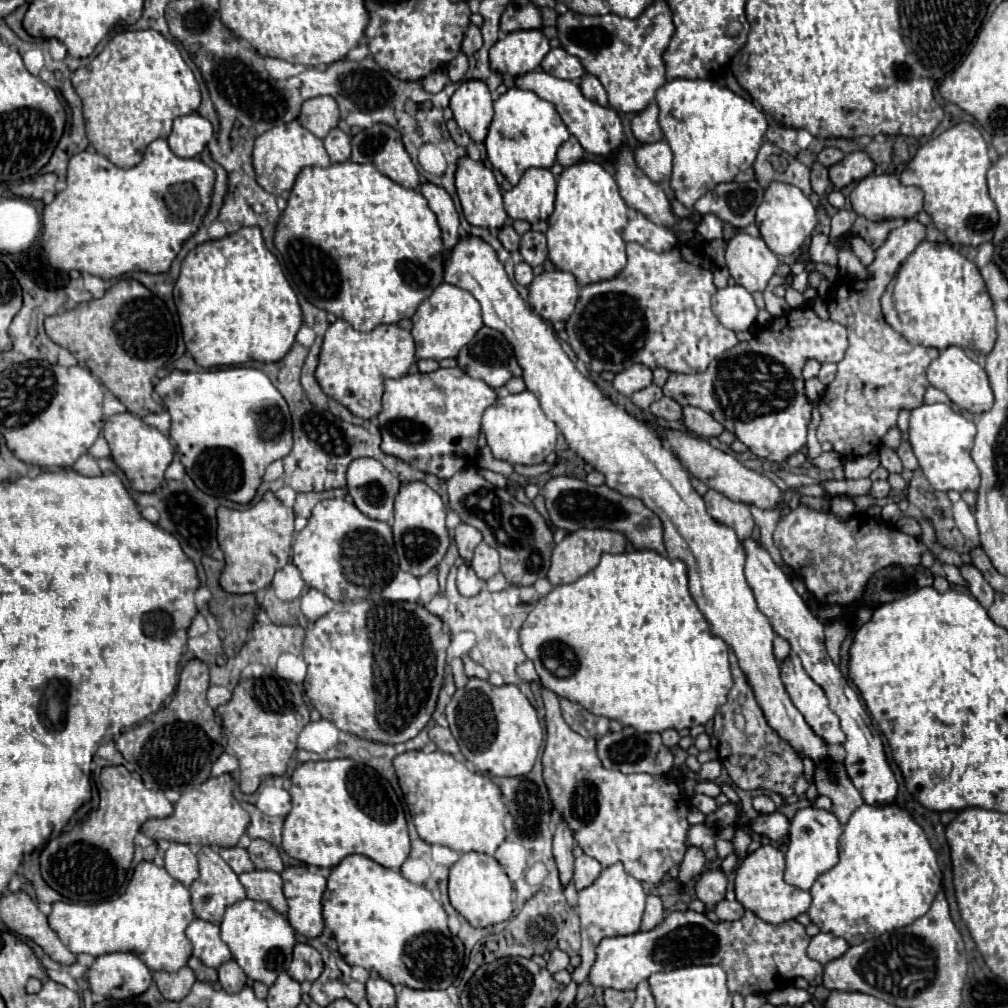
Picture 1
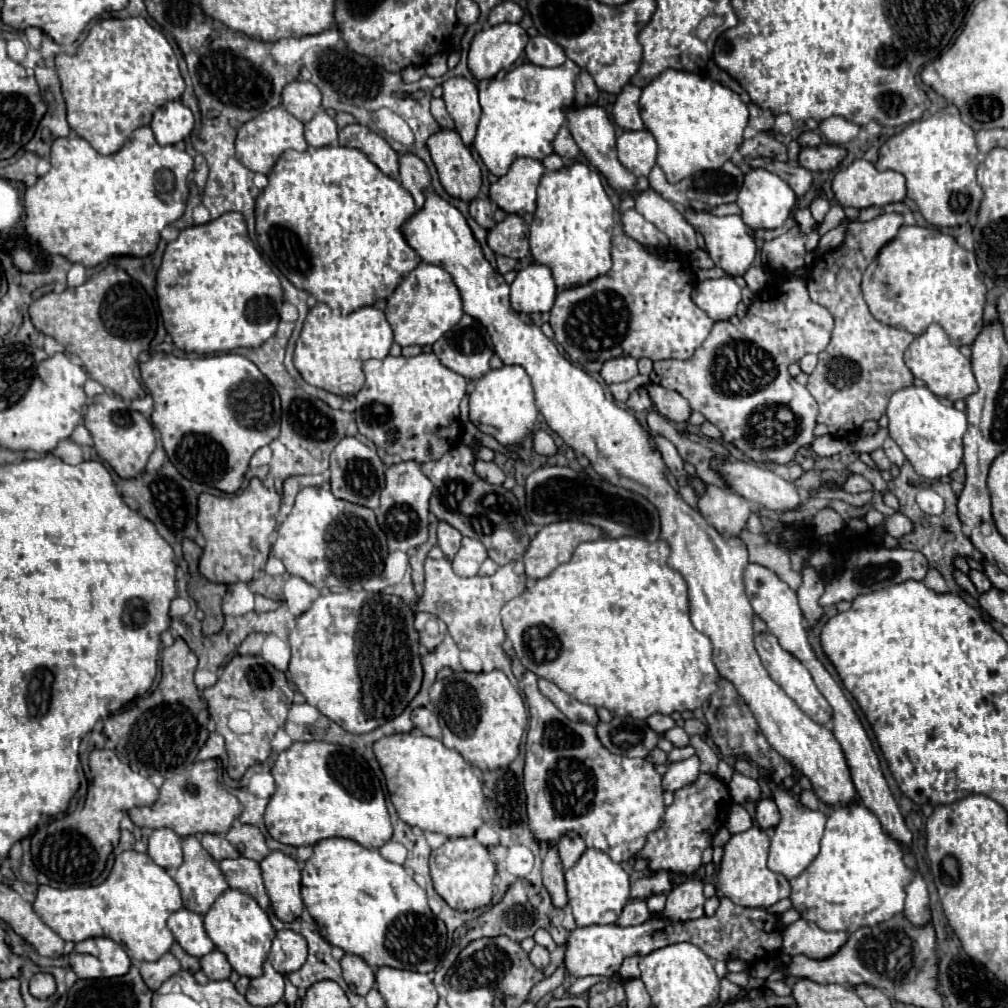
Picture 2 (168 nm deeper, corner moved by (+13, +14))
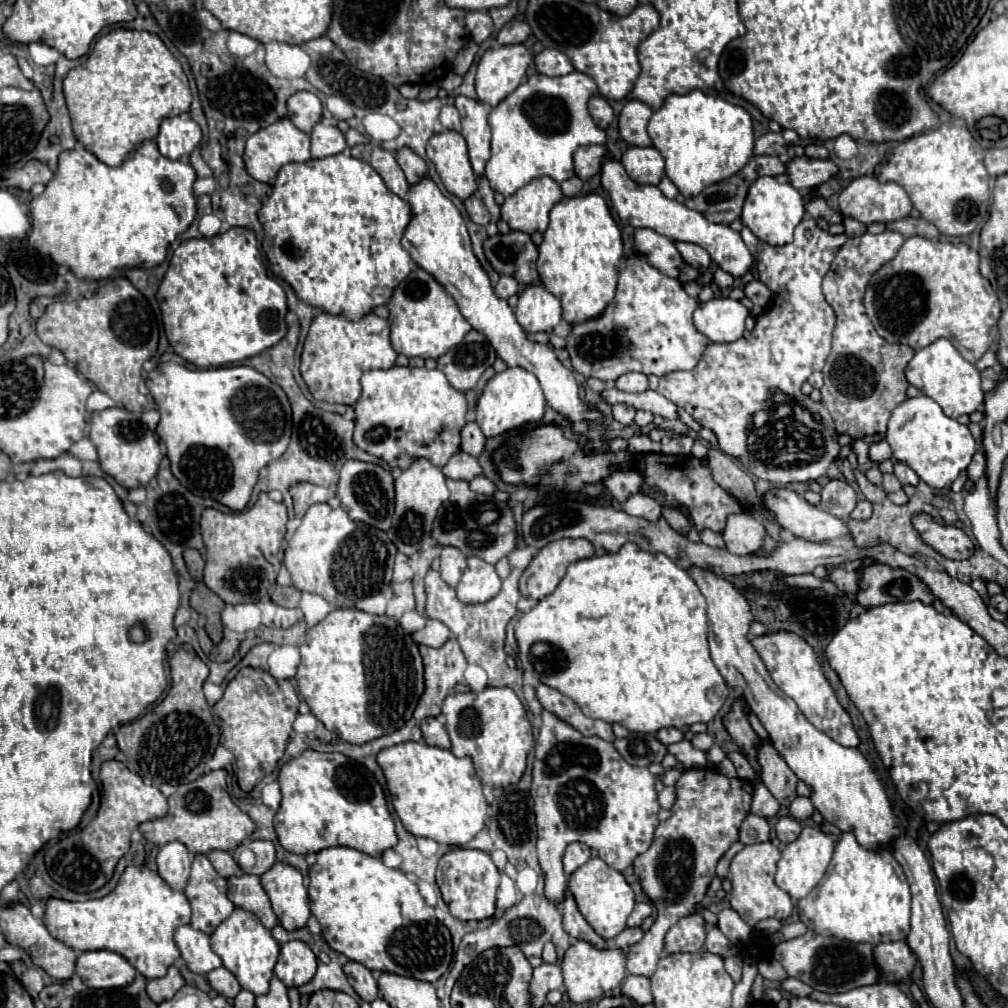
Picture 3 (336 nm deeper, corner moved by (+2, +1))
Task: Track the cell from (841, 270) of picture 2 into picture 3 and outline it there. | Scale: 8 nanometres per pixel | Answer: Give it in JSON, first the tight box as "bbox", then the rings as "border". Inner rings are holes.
{"bbox":[821,231,913,439],"border":[[[897,231],[851,237],[839,249],[823,279],[823,295],[837,315],[837,327],[833,333],[833,351],[823,367],[825,385],[821,387],[821,403],[829,409],[839,435],[863,439],[867,435],[885,433],[893,409],[907,399],[909,383],[905,367],[913,357],[913,349],[907,345],[889,345],[877,335],[863,309],[863,295],[869,279],[895,257],[903,241],[905,237]]]}

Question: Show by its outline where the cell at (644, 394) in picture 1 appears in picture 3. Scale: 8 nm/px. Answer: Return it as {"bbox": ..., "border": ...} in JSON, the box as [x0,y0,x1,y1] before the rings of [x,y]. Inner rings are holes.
{"bbox":[613,403,635,425],"border":[[[617,403],[617,405],[613,405],[613,417],[623,425],[631,425],[635,419],[635,409],[631,405]]]}

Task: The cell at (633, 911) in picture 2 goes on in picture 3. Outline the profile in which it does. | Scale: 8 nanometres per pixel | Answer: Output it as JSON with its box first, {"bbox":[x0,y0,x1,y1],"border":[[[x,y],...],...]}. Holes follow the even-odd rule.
{"bbox":[613,927,643,947],"border":[[[629,927],[629,929],[625,929],[625,931],[621,931],[615,939],[613,939],[613,943],[615,943],[615,947],[633,947],[635,943],[639,943],[641,939],[643,939],[643,929],[641,927]]]}

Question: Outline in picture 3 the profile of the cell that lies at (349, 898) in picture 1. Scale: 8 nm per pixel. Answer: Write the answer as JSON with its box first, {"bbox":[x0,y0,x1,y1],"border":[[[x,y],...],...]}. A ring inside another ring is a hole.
{"bbox":[309,847,453,983],"border":[[[331,847],[317,853],[317,863],[309,869],[311,913],[323,929],[323,937],[337,953],[365,965],[371,971],[395,973],[419,981],[435,983],[451,965],[453,943],[449,929],[437,921],[433,907],[421,897],[417,883],[399,869],[389,869],[379,857],[371,857],[349,847]]]}

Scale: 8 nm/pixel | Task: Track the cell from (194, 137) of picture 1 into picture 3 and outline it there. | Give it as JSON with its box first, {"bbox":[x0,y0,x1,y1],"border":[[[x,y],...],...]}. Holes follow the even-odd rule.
{"bbox":[157,117,201,159],"border":[[[191,117],[165,119],[157,135],[157,147],[161,155],[169,159],[181,159],[183,155],[189,155],[199,141],[201,141],[201,127]]]}

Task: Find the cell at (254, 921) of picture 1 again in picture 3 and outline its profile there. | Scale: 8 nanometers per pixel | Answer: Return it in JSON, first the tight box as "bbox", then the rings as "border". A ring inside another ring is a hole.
{"bbox":[211,909,279,995],"border":[[[235,909],[211,935],[211,947],[221,957],[223,967],[237,975],[237,981],[243,989],[253,991],[255,995],[265,995],[269,991],[269,981],[273,977],[273,967],[279,959],[279,943],[273,939],[271,931],[263,927],[263,923],[245,909]]]}

